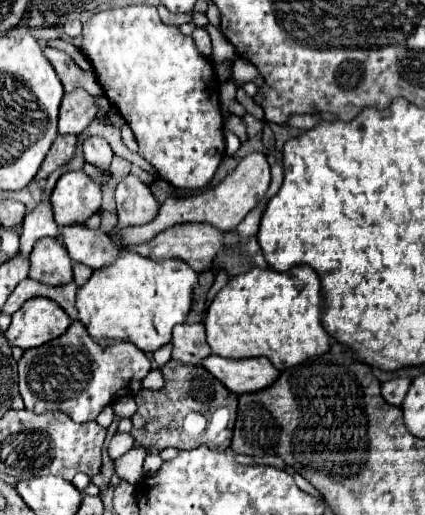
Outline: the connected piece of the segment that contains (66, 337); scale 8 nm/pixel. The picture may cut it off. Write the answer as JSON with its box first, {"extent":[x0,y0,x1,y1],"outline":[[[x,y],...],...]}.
{"extent":[17,321,151,423],"outline":[[[73,321],[71,325],[69,325],[69,329],[61,335],[61,337],[57,337],[57,339],[53,339],[53,341],[49,341],[49,343],[45,343],[45,345],[41,345],[41,347],[33,347],[33,349],[27,349],[27,351],[23,351],[23,357],[19,359],[19,363],[17,363],[17,367],[19,367],[19,395],[23,397],[23,401],[25,401],[25,409],[29,409],[29,411],[33,411],[33,413],[45,413],[45,411],[65,411],[73,421],[77,421],[77,423],[85,423],[85,421],[91,421],[91,419],[95,419],[99,413],[101,413],[101,409],[105,407],[105,405],[109,405],[109,403],[113,403],[113,401],[117,401],[119,397],[123,397],[123,395],[137,395],[139,393],[139,389],[141,389],[141,379],[149,373],[149,369],[151,369],[151,363],[149,363],[149,359],[145,357],[145,353],[141,351],[141,349],[137,349],[133,343],[117,343],[117,345],[107,345],[107,347],[101,347],[99,343],[95,343],[93,341],[93,337],[89,335],[89,331],[85,331],[85,327],[83,327],[83,323],[79,323],[79,321]]]}

